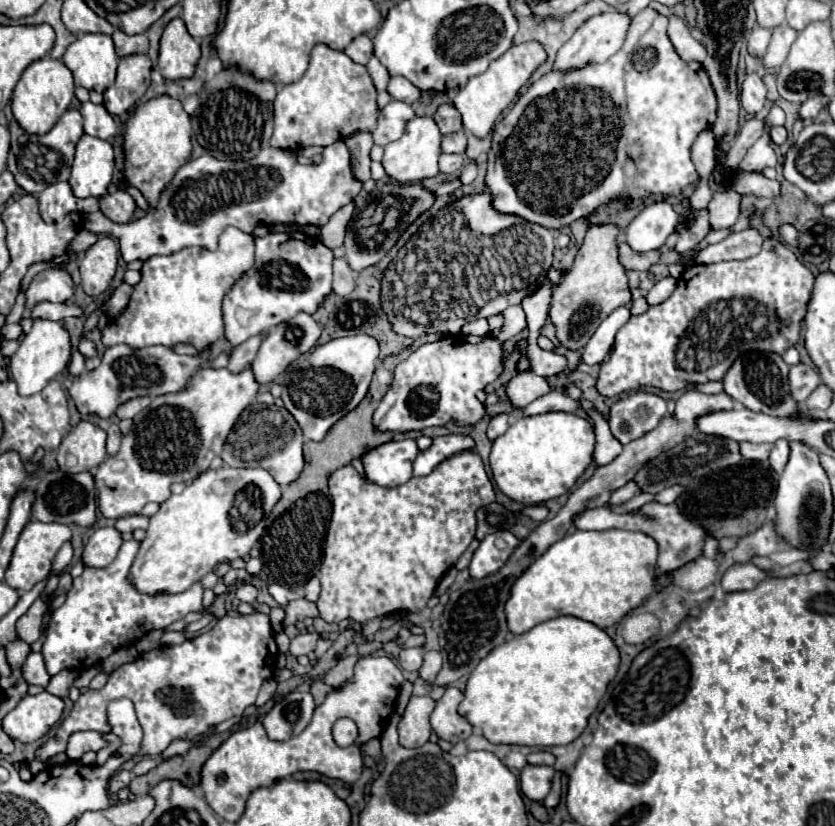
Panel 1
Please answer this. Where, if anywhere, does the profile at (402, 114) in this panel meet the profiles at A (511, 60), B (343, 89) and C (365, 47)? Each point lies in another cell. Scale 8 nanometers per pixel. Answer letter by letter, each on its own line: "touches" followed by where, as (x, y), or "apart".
A: apart
B: touches (377, 118)
C: apart

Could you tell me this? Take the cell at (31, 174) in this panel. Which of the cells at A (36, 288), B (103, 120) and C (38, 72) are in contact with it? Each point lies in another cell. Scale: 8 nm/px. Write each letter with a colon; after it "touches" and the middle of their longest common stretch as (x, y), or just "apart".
A: apart
B: touches (83, 120)
C: touches (50, 129)

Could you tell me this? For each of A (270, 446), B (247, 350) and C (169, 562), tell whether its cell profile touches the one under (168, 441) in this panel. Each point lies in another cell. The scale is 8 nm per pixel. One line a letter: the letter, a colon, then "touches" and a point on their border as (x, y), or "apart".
A: touches (232, 428)
B: touches (237, 372)
C: touches (197, 476)

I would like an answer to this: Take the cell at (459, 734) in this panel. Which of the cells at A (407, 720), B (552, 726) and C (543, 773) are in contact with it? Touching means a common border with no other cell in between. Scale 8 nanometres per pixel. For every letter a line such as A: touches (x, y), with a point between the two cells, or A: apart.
A: touches (430, 715)
B: touches (461, 714)
C: apart

